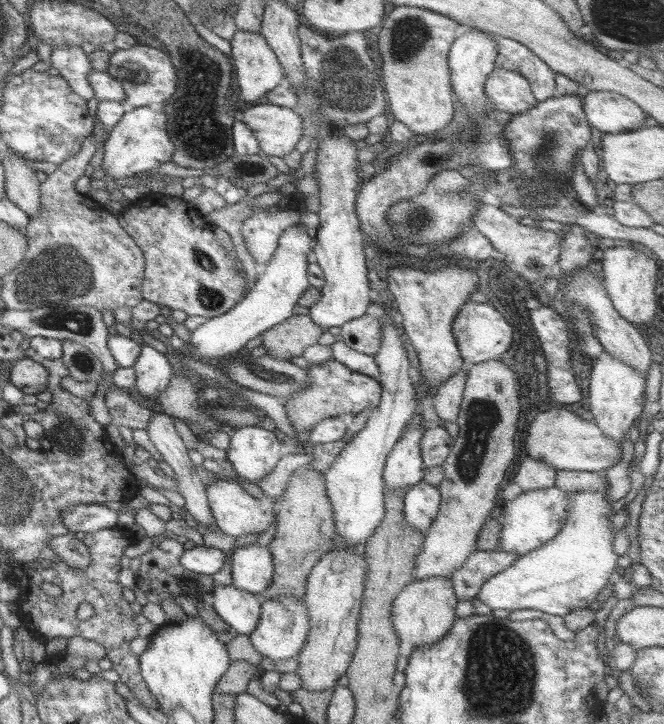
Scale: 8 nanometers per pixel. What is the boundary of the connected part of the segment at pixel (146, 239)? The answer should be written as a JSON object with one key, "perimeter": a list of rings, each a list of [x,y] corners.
{"perimeter":[[[156,194],[149,201],[141,199],[131,203],[117,220],[144,252],[145,272],[141,286],[144,300],[158,306],[164,305],[173,311],[182,311],[186,316],[204,316],[208,319],[227,313],[243,300],[248,284],[246,275],[239,272],[234,260],[218,243],[214,226],[204,220],[191,202]]]}

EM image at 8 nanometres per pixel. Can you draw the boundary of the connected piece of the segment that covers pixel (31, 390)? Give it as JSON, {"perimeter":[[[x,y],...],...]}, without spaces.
{"perimeter":[[[24,357],[12,362],[10,382],[24,394],[38,394],[46,391],[49,372],[39,359]]]}

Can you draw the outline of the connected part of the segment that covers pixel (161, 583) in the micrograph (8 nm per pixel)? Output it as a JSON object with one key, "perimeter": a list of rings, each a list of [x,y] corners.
{"perimeter":[[[167,539],[159,540],[160,543],[156,548],[151,548],[146,554],[139,556],[141,560],[140,570],[136,573],[137,589],[143,590],[146,593],[149,603],[161,605],[166,599],[174,599],[176,595],[190,597],[194,603],[210,602],[211,593],[214,587],[218,585],[212,576],[208,574],[198,574],[192,570],[186,570],[180,564],[180,556],[185,549],[180,541]]]}

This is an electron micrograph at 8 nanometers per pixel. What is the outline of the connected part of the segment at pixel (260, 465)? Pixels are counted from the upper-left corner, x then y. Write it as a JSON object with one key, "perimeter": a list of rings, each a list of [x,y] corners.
{"perimeter":[[[242,426],[230,429],[226,459],[238,478],[258,485],[276,467],[283,451],[276,434],[266,426]]]}

